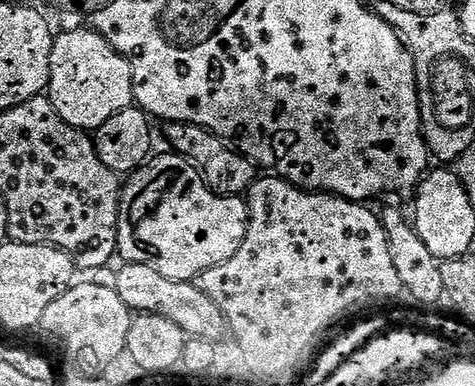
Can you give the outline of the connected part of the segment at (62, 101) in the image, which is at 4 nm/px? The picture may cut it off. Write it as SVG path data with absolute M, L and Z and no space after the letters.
M93 27L74 28L71 32L59 31L52 50L48 95L56 106L56 114L60 114L64 122L68 122L73 128L97 130L100 126L104 126L104 122L108 122L108 118L120 114L135 103L134 68L130 65L130 61L125 60L111 46L110 41L95 32Z

